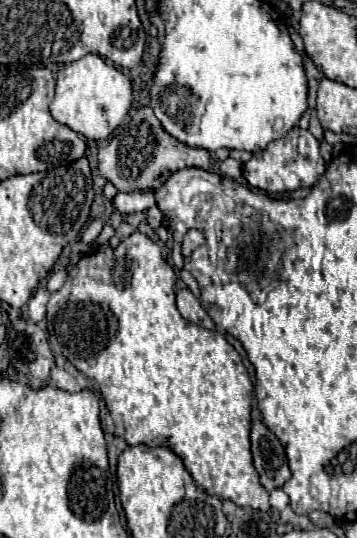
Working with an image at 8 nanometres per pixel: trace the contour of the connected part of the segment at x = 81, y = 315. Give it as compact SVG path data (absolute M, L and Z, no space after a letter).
M141 232L131 234L129 238L125 238L115 250L107 248L105 252L97 252L97 254L89 254L83 256L79 260L79 264L71 270L69 278L65 280L63 288L57 290L47 304L47 332L49 338L53 340L53 344L59 348L59 352L87 378L93 378L99 384L101 396L105 398L105 404L113 416L113 422L117 426L117 434L123 436L127 440L127 444L137 446L137 444L149 444L149 446L167 446L171 448L185 464L185 468L189 470L189 474L193 476L193 480L205 488L205 492L215 494L223 500L231 500L237 506L251 506L255 510L269 510L269 492L261 486L259 482L259 474L253 466L251 460L251 450L249 450L249 430L251 430L251 396L253 396L253 382L247 374L247 368L243 366L243 360L239 356L239 352L225 340L223 334L219 332L211 332L205 328L199 328L191 322L185 322L185 318L179 314L177 306L175 306L175 272L173 268L163 260L159 246L147 238Z

